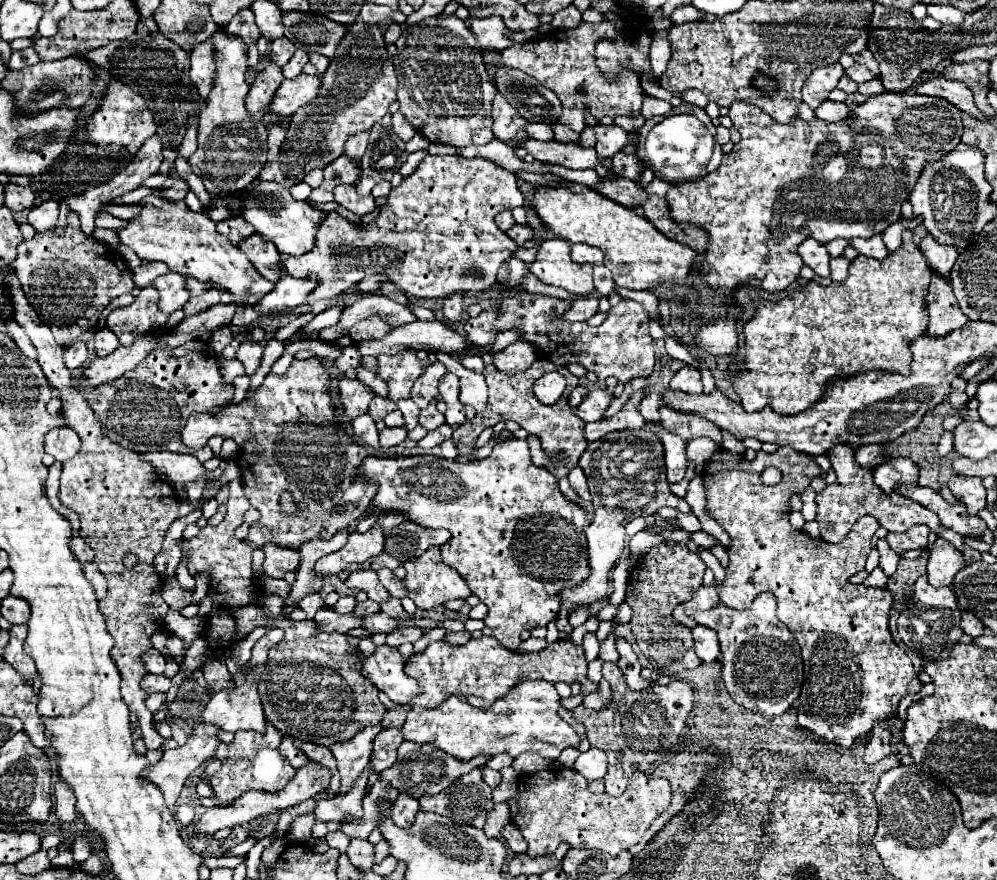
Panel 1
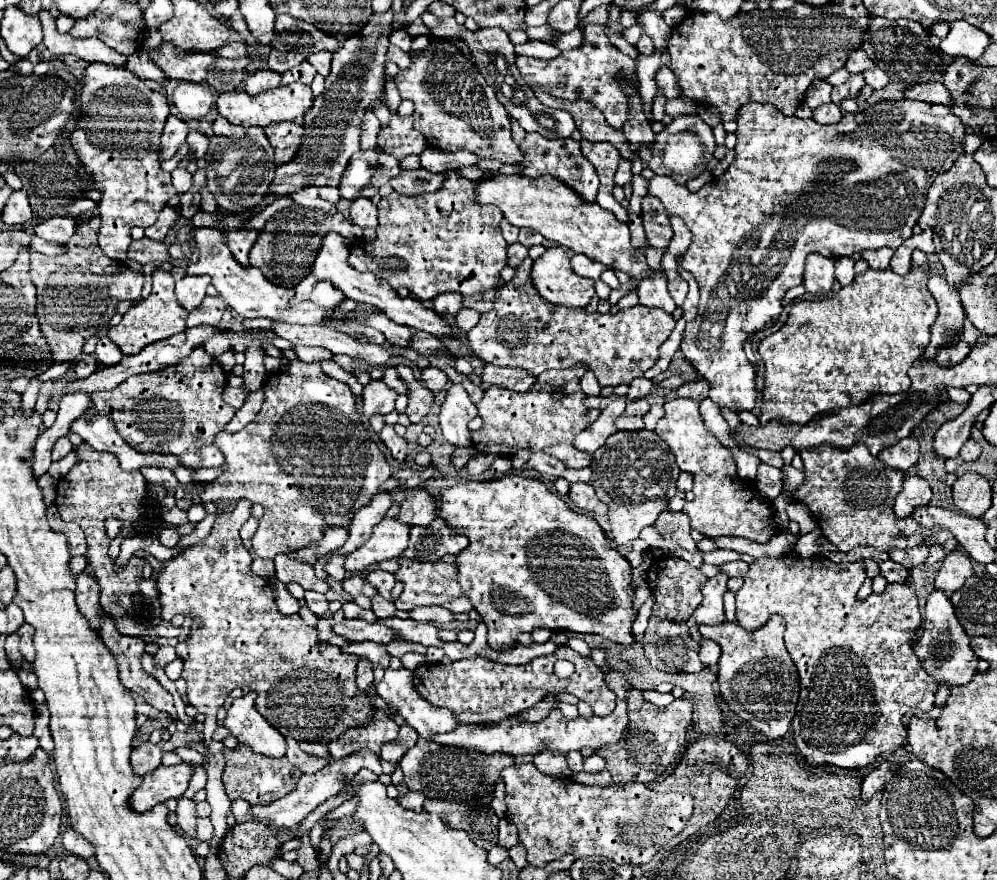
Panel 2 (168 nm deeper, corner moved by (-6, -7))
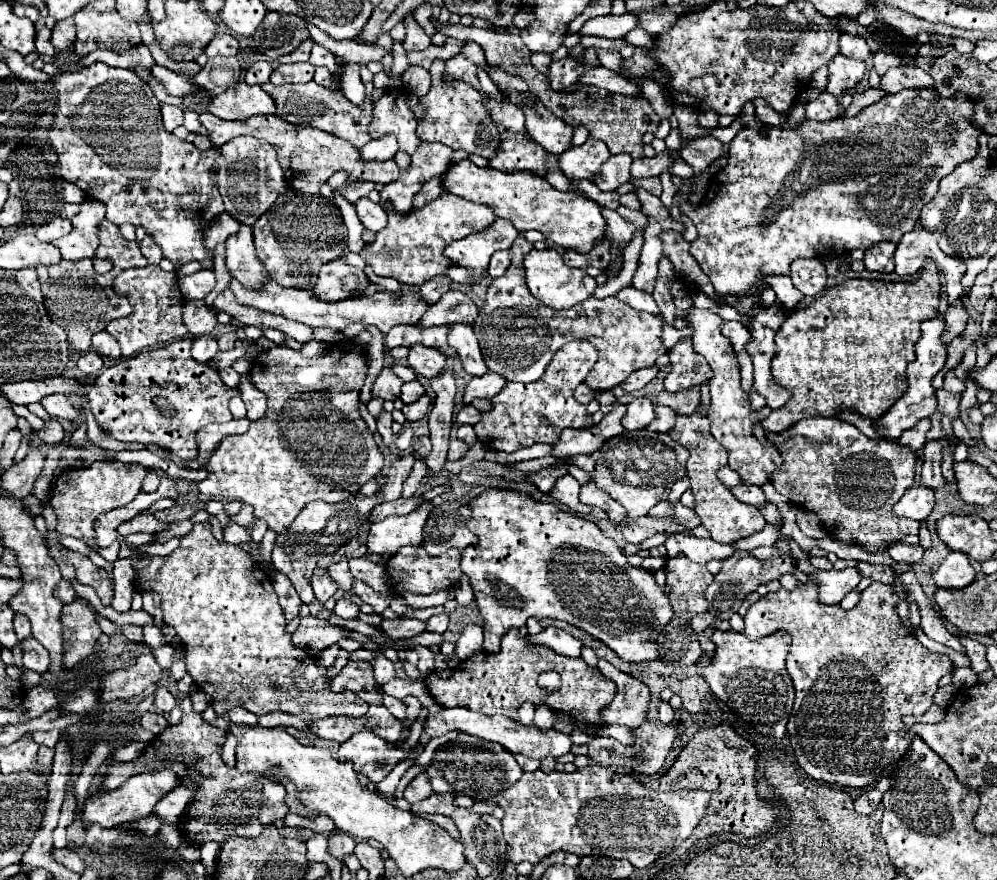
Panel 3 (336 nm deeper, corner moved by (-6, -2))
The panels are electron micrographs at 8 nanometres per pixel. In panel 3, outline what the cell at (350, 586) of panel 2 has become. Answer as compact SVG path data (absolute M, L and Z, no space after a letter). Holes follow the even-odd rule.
M341 560L341 562L335 562L335 564L331 564L329 568L327 568L327 572L329 572L329 576L339 584L339 588L343 588L343 590L351 590L351 582L353 582L353 576L351 576L351 572L349 572L349 564L347 564L347 560Z

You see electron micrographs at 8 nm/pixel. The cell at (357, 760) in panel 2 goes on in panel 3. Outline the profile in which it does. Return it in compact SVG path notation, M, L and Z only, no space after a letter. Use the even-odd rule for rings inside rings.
M369 730L353 734L339 746L337 754L340 754L339 761L353 763L355 771L367 776L374 784L381 782L399 762L409 758L397 744L389 744Z

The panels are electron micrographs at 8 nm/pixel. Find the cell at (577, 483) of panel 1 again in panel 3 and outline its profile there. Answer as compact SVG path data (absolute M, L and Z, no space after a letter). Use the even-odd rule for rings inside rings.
M565 474L561 476L555 486L549 490L549 496L553 496L555 500L559 500L561 504L565 504L571 512L575 514L589 514L593 518L599 518L599 520L607 520L607 512L597 508L597 506L587 506L579 500L579 492L581 492L581 486L579 482L571 476L571 474Z

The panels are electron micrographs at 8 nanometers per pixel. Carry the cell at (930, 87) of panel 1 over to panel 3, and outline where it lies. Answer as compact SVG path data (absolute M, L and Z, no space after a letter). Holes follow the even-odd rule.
M911 64L887 70L887 74L883 74L879 82L879 88L887 94L901 92L903 88L925 88L925 86L933 86L933 78L923 68Z

